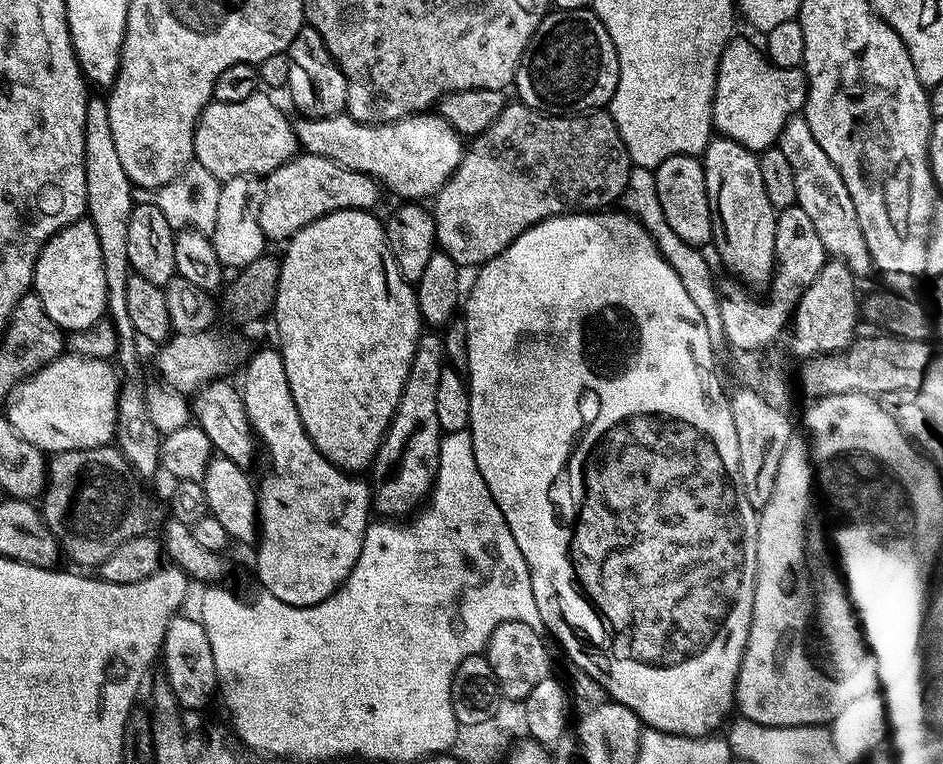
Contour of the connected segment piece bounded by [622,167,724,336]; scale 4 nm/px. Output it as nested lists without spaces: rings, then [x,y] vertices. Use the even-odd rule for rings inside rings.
[[[633,167],[632,173],[628,176],[626,188],[622,197],[623,211],[635,218],[654,238],[662,258],[670,262],[670,266],[682,278],[682,286],[686,286],[686,294],[690,294],[690,299],[694,301],[694,306],[702,314],[702,322],[706,322],[706,330],[710,336],[716,336],[716,332],[722,330],[722,316],[718,314],[716,284],[712,280],[712,268],[708,265],[708,260],[703,256],[701,249],[695,244],[682,242],[678,234],[666,222],[666,214],[662,214],[662,202],[658,202],[658,186],[656,185],[656,173],[650,168]]]

